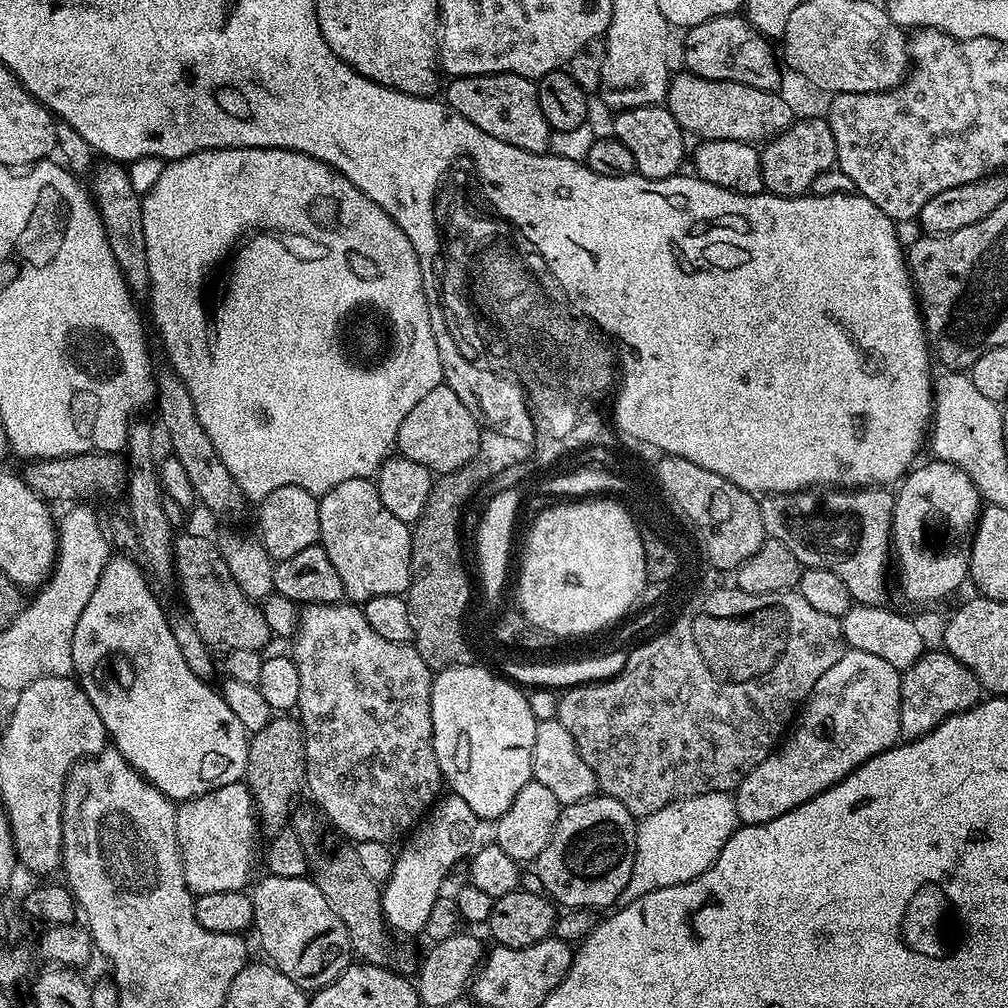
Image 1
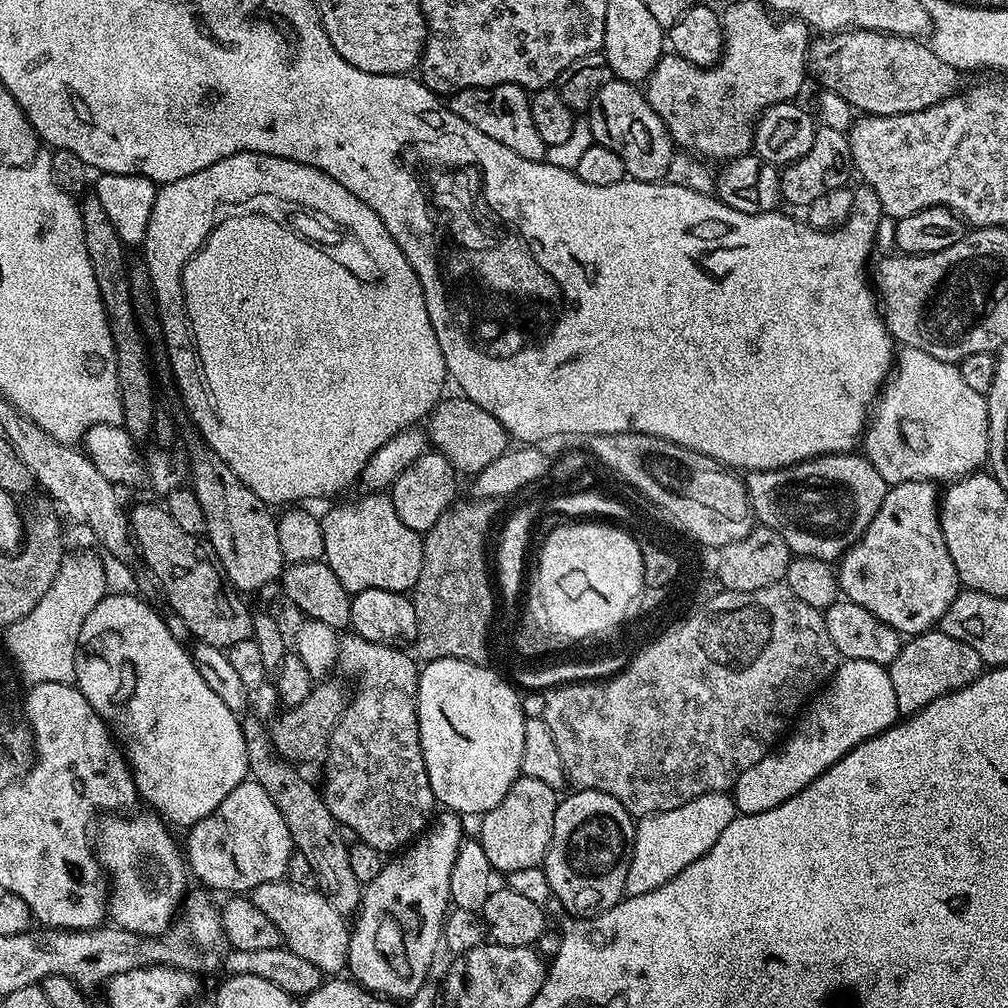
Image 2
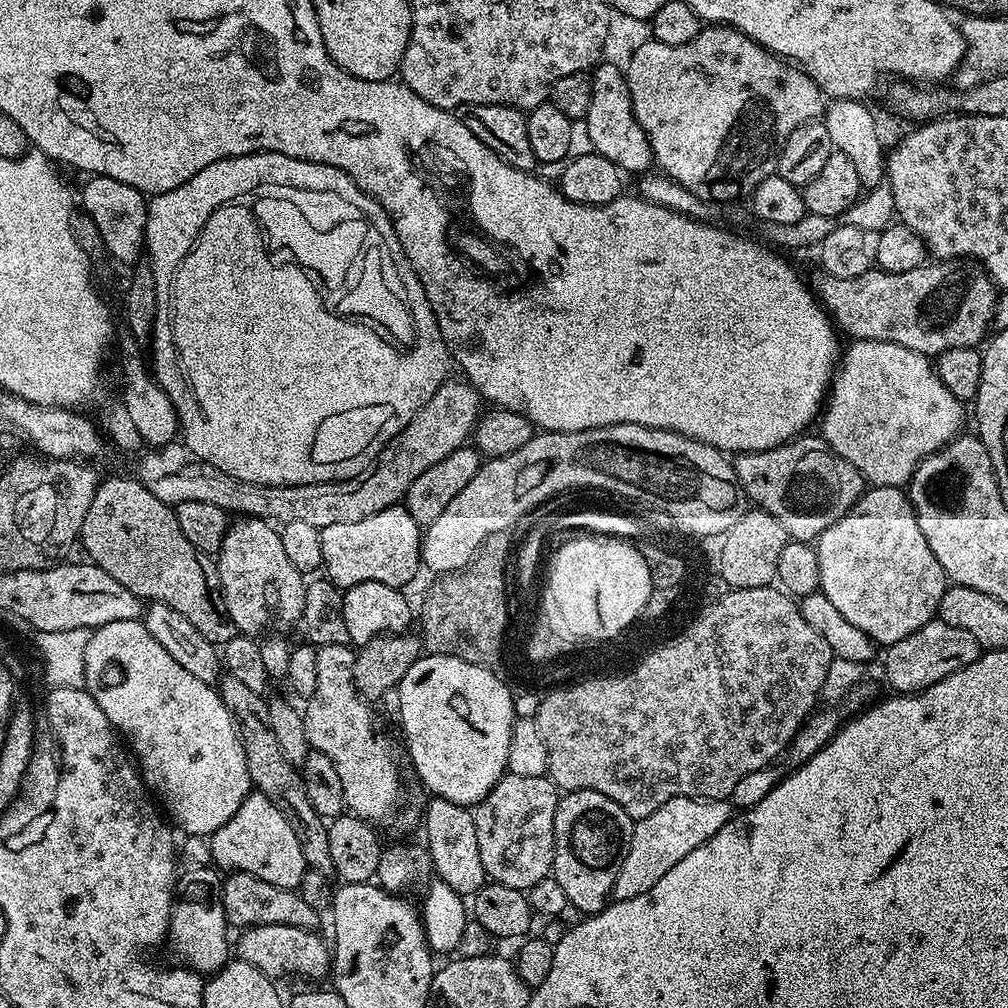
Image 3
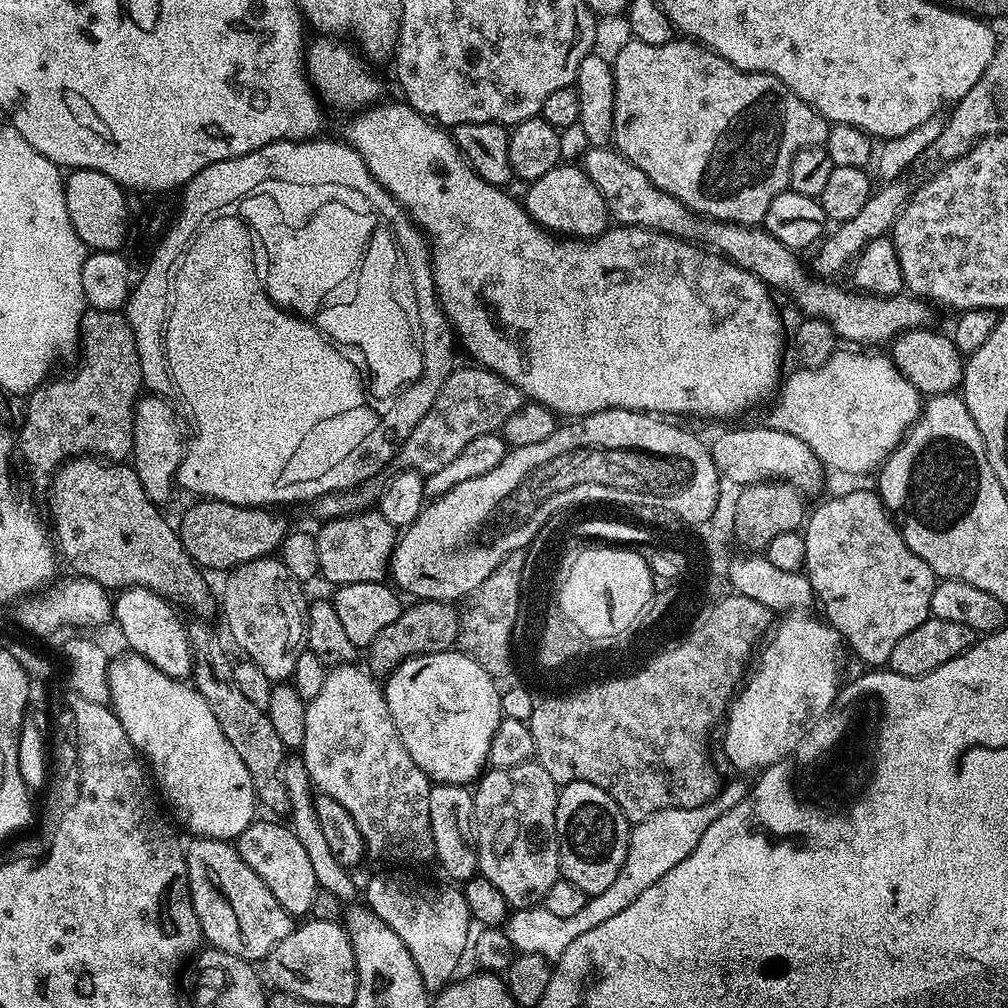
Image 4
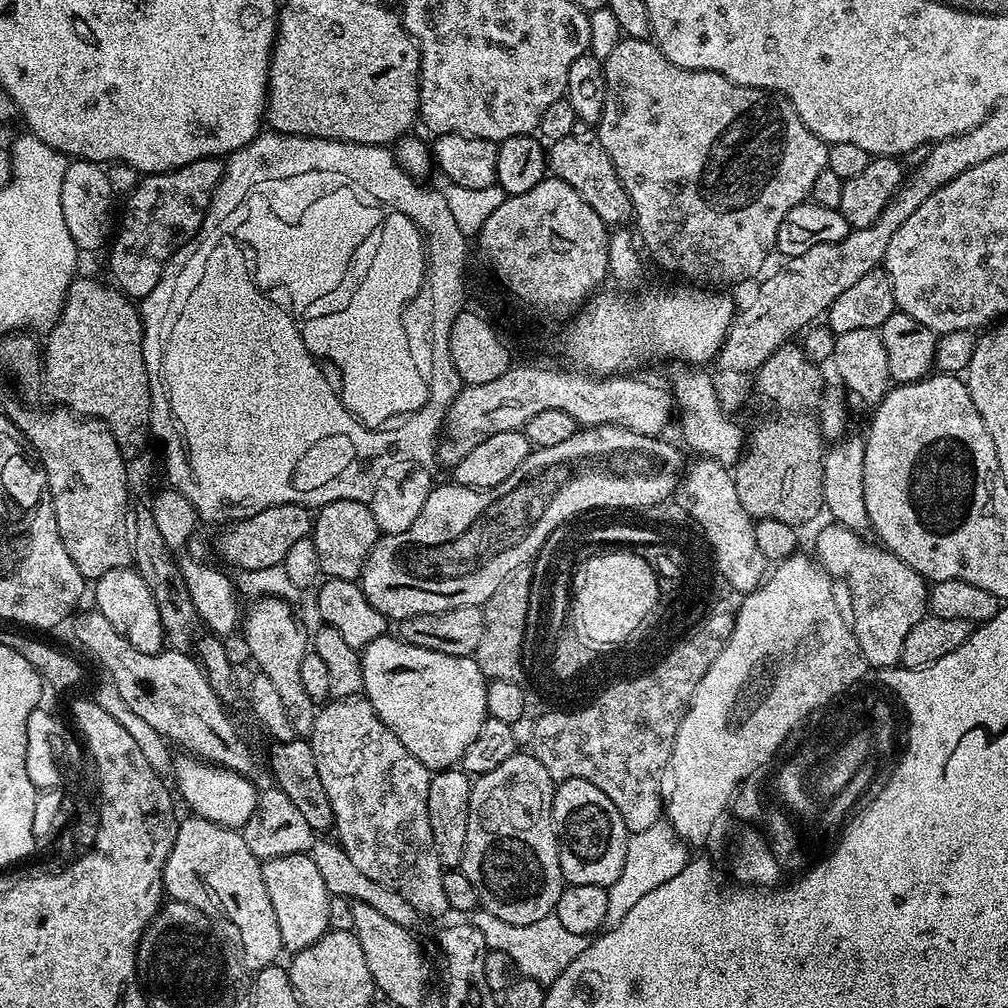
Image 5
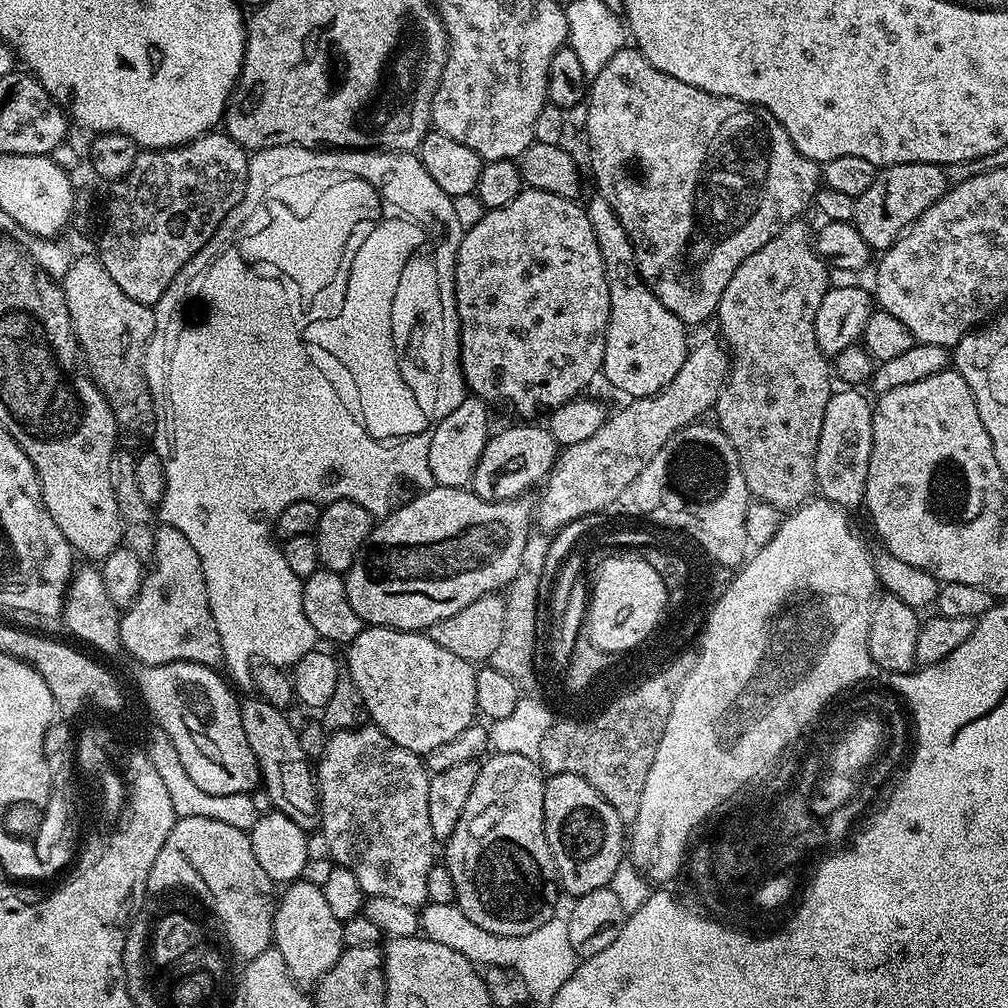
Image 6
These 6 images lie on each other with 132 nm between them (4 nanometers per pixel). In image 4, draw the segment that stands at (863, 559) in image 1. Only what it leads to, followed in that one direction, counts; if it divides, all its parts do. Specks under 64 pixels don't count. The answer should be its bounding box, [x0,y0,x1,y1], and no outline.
[711,426,826,494]

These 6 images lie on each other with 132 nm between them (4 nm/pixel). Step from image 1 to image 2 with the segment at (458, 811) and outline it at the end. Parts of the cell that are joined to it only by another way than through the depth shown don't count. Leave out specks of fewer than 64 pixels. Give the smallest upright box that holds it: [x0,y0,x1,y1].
[346,810,466,1002]

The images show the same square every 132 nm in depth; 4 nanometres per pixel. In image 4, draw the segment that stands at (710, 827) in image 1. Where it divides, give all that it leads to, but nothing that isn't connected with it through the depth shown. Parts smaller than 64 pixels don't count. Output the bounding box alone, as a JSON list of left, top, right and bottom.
[506,780,749,962]

